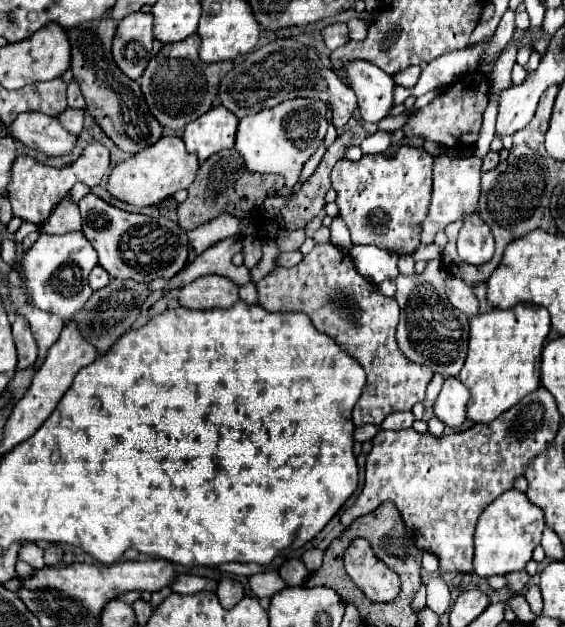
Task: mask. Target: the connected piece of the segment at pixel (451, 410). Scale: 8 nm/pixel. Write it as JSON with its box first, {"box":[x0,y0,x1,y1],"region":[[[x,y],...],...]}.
{"box":[434,378,470,428],"region":[[[446,378],[442,392],[434,404],[436,416],[452,428],[466,422],[466,404],[470,400],[470,390],[458,378]]]}

